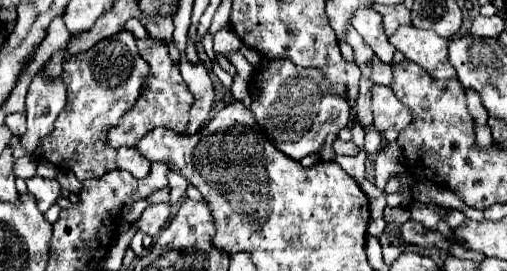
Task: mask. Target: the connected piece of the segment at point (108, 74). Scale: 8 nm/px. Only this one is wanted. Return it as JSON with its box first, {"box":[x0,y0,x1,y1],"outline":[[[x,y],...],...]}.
{"box":[38,31,146,181],"outline":[[[120,31],[114,37],[108,37],[106,41],[98,41],[98,45],[94,45],[94,49],[76,53],[70,57],[70,61],[66,61],[64,69],[62,69],[62,79],[68,87],[68,99],[66,99],[66,107],[62,109],[62,113],[58,115],[56,123],[54,123],[54,131],[50,135],[46,135],[38,147],[38,159],[46,159],[48,163],[56,165],[62,171],[70,171],[76,175],[78,181],[86,181],[86,179],[100,179],[106,173],[116,169],[116,149],[108,147],[106,133],[108,129],[116,127],[118,119],[132,109],[134,99],[138,97],[140,89],[142,89],[142,77],[146,77],[146,61],[142,61],[142,57],[138,57],[138,49],[136,49],[136,39],[130,31]]]}

